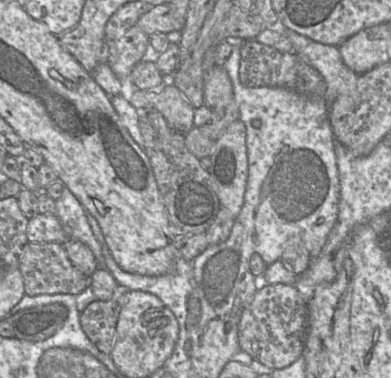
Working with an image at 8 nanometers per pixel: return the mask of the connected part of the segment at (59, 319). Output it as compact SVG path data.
M53 303L18 311L7 317L14 327L15 339L42 342L61 329L67 316L68 309L64 305Z

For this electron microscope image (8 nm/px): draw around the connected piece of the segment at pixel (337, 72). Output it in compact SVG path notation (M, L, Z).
M285 29L284 34L294 48L293 53L300 56L322 75L326 84L324 99L329 113L329 106L335 98L354 87L358 74L345 65L339 46L316 42L291 29Z

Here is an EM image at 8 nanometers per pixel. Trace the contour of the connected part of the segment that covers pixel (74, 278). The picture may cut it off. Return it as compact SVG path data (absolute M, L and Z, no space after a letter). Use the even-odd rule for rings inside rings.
M29 242L25 245L19 264L24 280L25 294L79 295L89 286L89 279L70 261L63 244L56 242Z

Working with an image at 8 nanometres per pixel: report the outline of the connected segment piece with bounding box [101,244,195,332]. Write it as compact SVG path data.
M101 244L101 246L102 246L102 253L105 259L105 268L113 275L118 285L125 286L130 291L143 291L157 296L173 312L179 324L179 332L181 332L180 322L183 322L182 317L186 317L186 315L189 314L187 304L190 296L194 293L194 288L195 288L194 272L191 262L185 260L183 257L177 257L173 270L164 275L146 276L141 274L132 274L125 272L119 267L119 265L115 262L107 244Z

